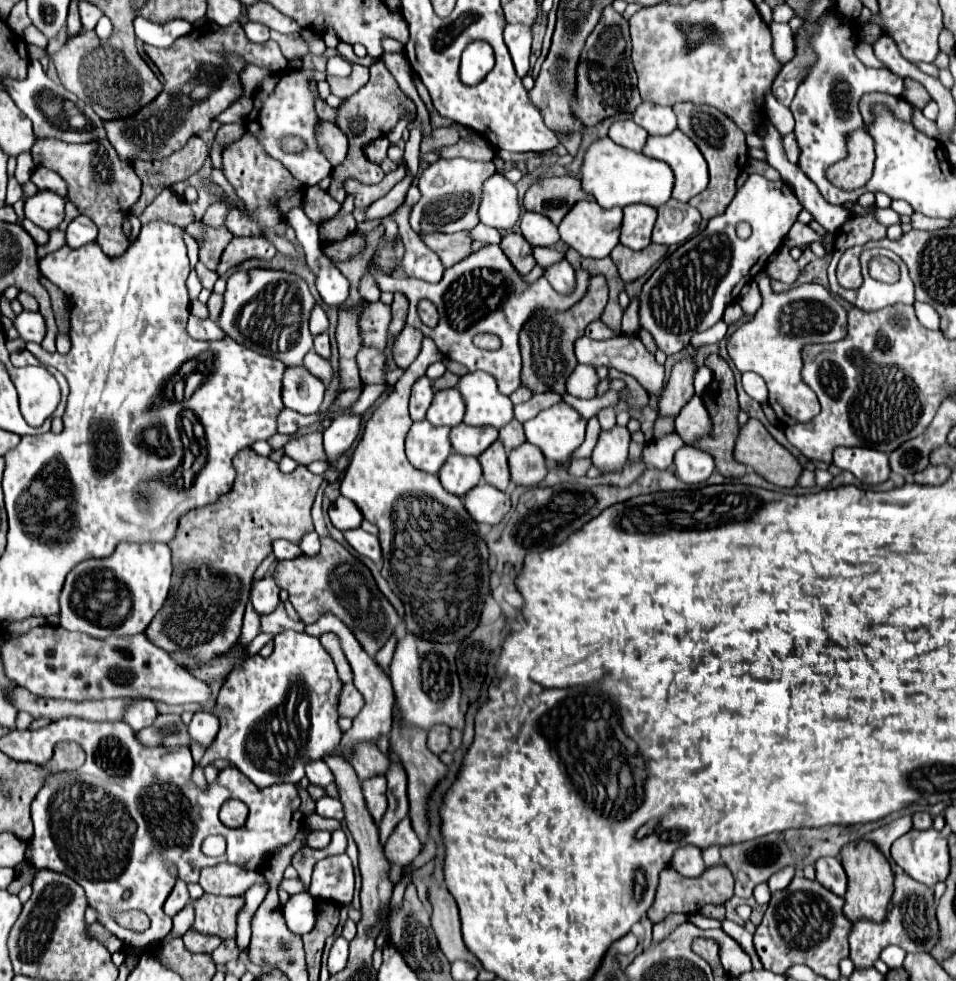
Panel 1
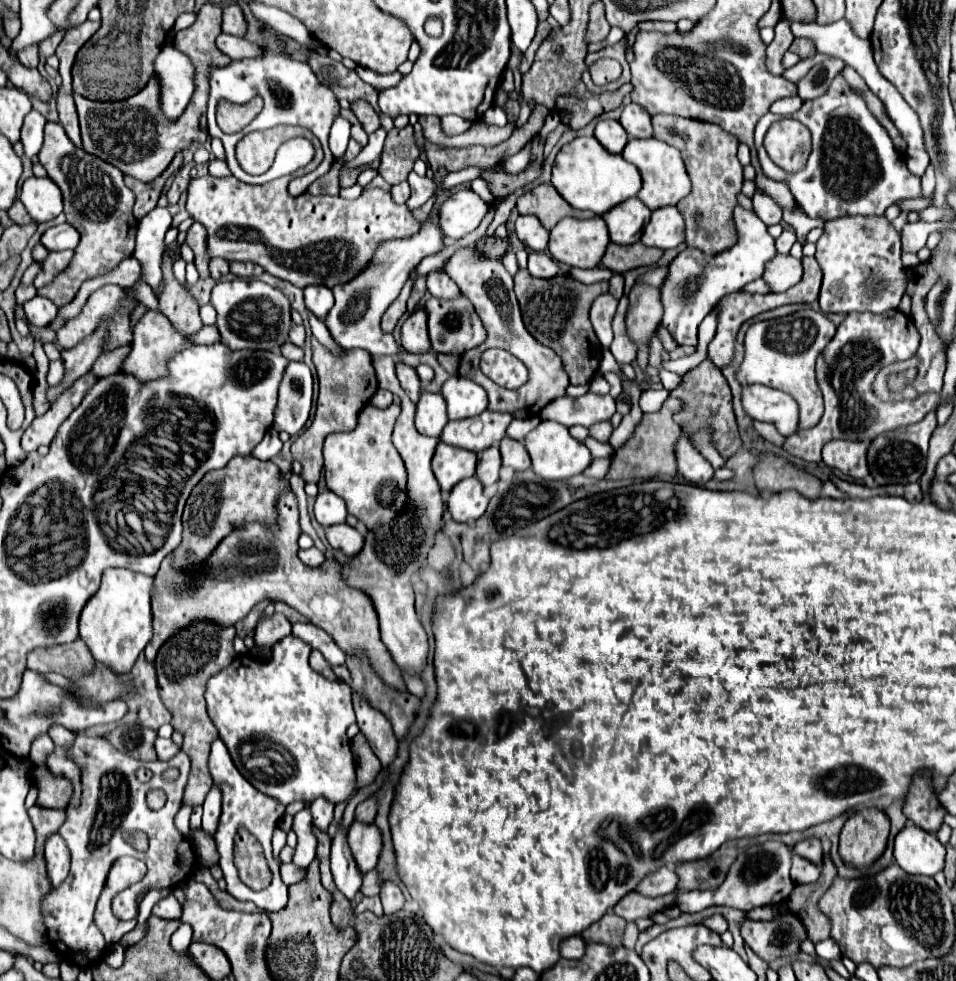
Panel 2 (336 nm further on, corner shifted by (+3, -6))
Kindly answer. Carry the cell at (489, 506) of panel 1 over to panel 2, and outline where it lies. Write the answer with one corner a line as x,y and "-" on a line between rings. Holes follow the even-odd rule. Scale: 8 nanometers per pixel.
476,476
470,480
460,480
452,488
448,498
448,512
456,522
474,522
478,520
488,506
488,498
482,492
482,484

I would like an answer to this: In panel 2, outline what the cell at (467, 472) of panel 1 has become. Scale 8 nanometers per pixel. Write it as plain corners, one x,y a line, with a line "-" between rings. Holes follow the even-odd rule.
440,442
432,458
434,476
442,492
450,492
460,480
470,478
476,470
476,454

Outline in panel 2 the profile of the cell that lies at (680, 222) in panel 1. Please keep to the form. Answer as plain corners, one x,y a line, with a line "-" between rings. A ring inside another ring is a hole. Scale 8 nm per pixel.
664,206
652,212
650,222
642,232
642,244
660,250
676,248
684,242
684,218
676,206

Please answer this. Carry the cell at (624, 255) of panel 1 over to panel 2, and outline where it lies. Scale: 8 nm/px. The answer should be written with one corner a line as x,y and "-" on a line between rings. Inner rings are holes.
610,242
606,248
606,254
602,258
602,264
612,272
622,274
632,268
652,266
658,262
660,256
662,256
662,250
648,248
642,242
634,242
630,246
620,246
620,244

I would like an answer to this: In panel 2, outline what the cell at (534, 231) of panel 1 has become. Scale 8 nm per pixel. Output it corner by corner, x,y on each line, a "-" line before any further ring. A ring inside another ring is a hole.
518,216
516,236
530,250
546,250
548,230
540,224
540,220
536,220
536,216

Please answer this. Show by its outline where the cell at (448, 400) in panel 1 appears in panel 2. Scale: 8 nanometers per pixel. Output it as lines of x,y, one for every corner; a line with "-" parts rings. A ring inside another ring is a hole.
422,392
416,404
416,416
414,416
416,430
420,434
440,438
446,422
448,422
448,416
446,416
446,404
444,404
442,394

